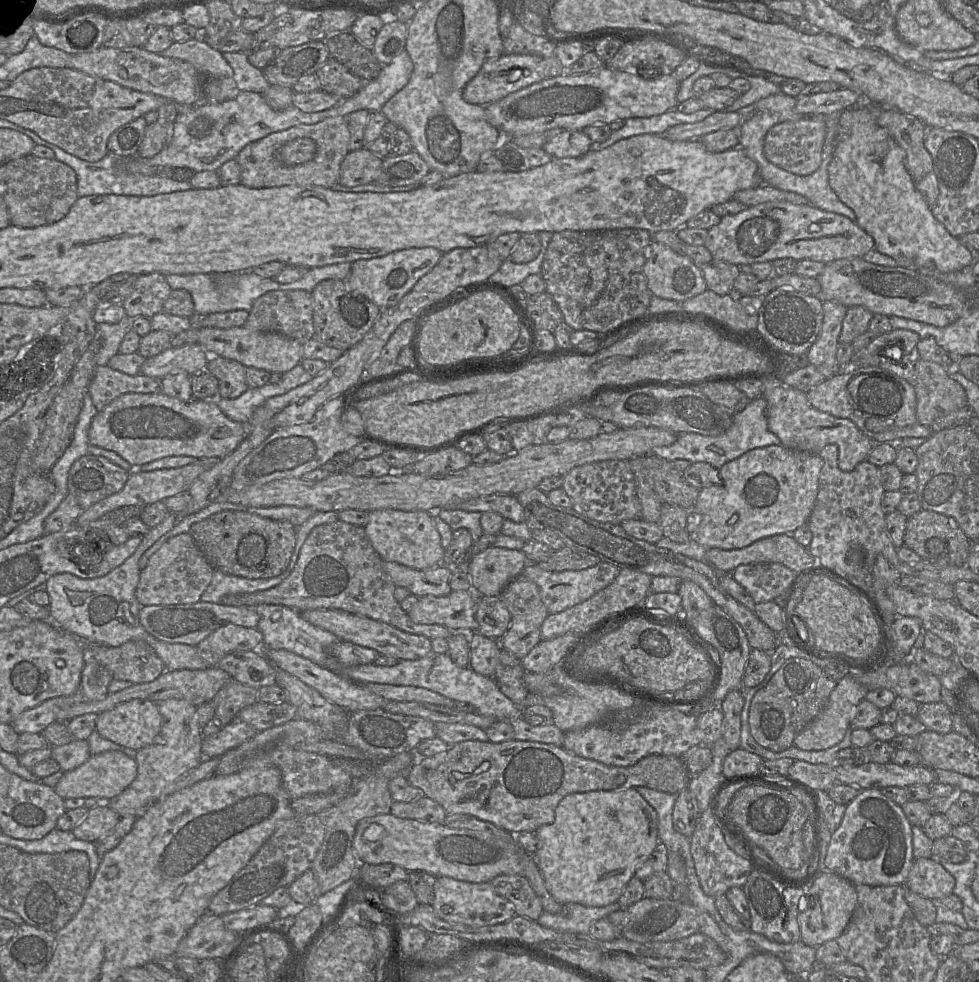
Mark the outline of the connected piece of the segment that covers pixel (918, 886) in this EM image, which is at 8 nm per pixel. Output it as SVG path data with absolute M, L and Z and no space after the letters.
M931 858L915 859L904 884L911 890L933 901L953 893L954 877Z

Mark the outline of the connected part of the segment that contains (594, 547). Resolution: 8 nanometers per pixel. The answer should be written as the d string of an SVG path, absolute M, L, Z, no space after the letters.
M536 488L516 495L524 510L525 523L532 529L543 530L559 537L566 546L591 554L600 562L611 564L618 569L631 569L650 576L678 577L697 584L710 597L712 602L725 610L743 629L751 648L762 651L773 650L780 644L779 636L764 624L753 611L736 601L719 583L718 571L706 561L698 561L667 549L659 548L656 544L637 539L618 524L599 522L590 519L572 507L565 508L552 504L547 493Z

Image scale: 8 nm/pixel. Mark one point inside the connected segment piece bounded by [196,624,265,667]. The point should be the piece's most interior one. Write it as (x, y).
(230, 638)

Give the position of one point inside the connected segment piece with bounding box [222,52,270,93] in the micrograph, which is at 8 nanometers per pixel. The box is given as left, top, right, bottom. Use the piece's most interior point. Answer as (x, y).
(247, 77)

